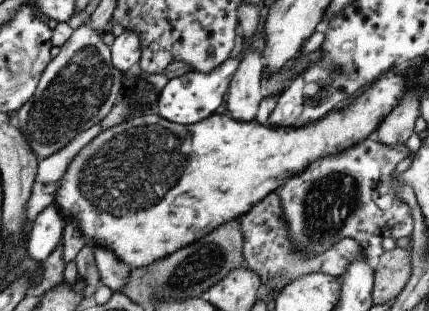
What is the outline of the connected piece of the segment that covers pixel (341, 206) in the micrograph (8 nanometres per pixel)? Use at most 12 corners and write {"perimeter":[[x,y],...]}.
{"perimeter":[[367,138],[275,193],[293,249],[351,238],[366,260],[410,236],[390,178],[408,154]]}

